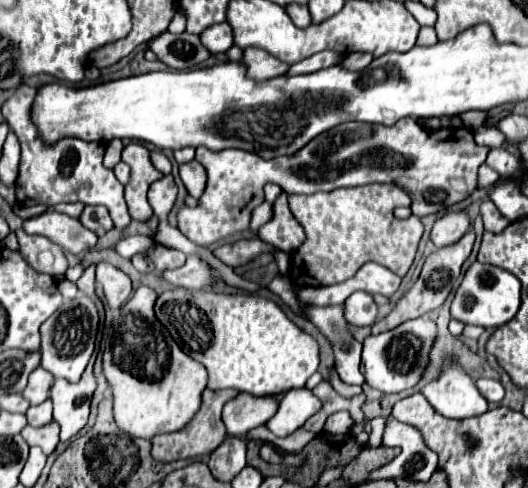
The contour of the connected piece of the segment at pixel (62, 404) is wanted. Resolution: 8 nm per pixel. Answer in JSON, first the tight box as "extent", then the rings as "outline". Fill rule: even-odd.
{"extent":[50,363,96,441],"outline":[[[92,363],[84,369],[78,383],[56,379],[50,387],[50,401],[54,405],[52,417],[60,425],[60,441],[72,439],[88,421],[92,391],[96,381],[92,375]]]}

